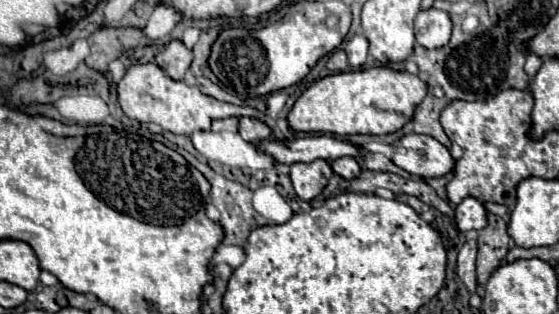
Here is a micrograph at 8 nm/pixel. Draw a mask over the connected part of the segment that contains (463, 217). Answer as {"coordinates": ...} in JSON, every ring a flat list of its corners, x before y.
{"coordinates":[[465,197,457,207,455,207,455,223,459,231,467,233,471,229,481,229,487,223,487,211,483,203,479,203,473,197]]}

